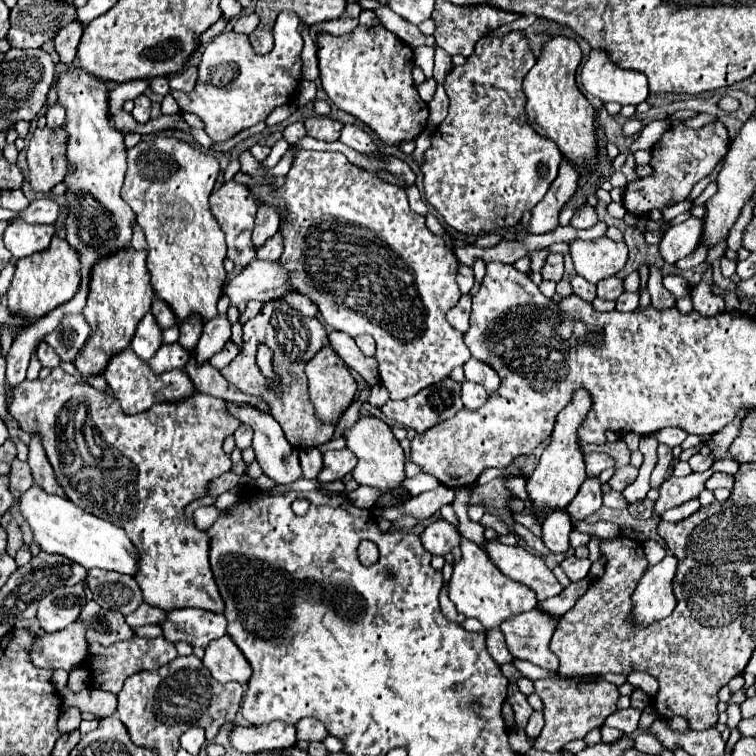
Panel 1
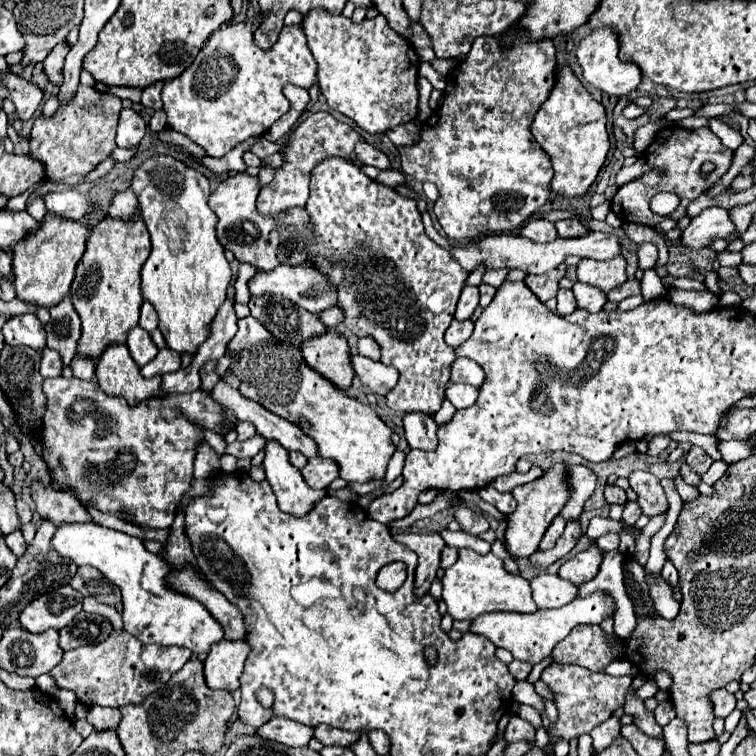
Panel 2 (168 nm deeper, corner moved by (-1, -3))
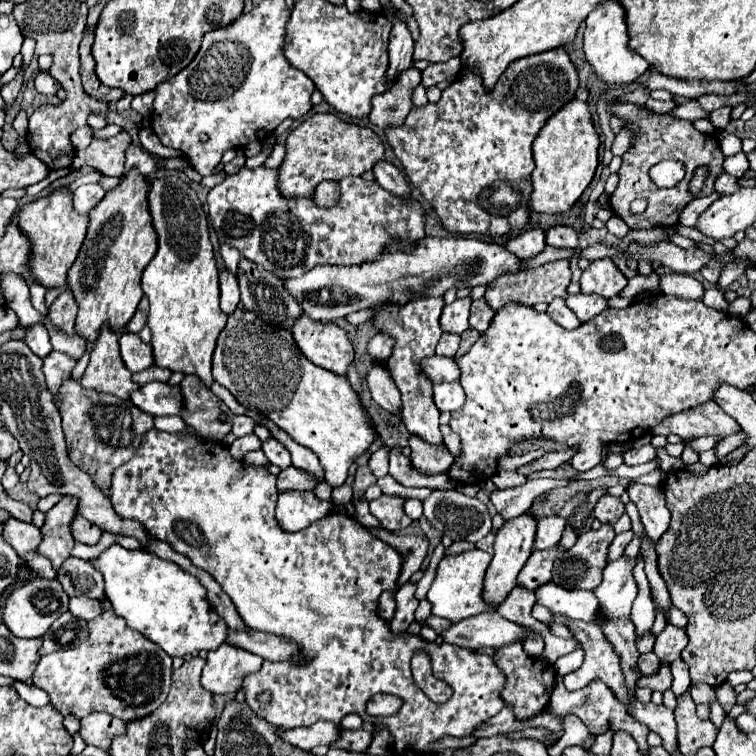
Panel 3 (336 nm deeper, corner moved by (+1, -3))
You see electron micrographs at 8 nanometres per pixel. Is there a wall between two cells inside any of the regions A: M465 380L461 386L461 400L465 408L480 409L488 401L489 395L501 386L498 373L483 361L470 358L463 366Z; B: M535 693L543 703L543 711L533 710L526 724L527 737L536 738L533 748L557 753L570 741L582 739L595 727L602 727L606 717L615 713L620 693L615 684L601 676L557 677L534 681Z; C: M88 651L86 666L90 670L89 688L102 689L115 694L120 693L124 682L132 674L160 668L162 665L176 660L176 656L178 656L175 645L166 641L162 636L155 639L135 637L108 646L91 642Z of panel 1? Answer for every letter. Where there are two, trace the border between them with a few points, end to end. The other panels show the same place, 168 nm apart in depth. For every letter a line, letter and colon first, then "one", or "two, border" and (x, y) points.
A: two, border (465, 380), (478, 383), (489, 394)
B: two, border (543, 711), (544, 723), (536, 738)
C: one

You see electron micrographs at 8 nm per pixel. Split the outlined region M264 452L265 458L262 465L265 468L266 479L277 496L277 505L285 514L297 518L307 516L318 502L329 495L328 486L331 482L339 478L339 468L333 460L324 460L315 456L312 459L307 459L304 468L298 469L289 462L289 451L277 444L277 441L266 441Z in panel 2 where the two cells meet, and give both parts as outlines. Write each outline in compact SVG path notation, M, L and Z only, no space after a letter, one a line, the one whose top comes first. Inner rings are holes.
M266 441L264 452L262 465L281 512L302 518L329 495L328 489L314 489L306 484L300 469L289 462L289 451L277 441Z
M317 456L307 459L307 464L300 471L306 484L314 489L328 489L331 482L339 478L337 464L333 460L324 460Z

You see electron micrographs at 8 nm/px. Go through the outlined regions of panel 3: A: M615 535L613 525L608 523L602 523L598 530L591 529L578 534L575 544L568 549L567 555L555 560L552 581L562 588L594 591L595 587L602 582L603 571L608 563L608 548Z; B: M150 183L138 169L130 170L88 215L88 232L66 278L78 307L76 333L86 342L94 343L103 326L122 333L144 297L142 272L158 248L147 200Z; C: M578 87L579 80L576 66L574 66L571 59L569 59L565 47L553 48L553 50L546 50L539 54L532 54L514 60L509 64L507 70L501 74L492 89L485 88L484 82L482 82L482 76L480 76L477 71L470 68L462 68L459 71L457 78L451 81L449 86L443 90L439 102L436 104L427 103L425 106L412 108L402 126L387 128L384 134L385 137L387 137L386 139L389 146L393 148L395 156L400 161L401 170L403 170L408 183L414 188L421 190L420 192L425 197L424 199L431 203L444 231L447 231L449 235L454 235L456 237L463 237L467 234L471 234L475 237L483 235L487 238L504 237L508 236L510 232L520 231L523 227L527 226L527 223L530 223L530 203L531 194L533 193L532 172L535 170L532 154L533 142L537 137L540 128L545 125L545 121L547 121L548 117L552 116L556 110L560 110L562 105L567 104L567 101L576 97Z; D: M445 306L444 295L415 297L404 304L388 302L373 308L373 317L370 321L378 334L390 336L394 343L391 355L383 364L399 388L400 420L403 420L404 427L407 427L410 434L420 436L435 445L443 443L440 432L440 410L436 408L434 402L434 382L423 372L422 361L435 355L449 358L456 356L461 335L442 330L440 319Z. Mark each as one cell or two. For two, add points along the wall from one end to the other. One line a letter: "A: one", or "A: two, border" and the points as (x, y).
A: one
B: one
C: one
D: two, border (444, 331), (436, 343), (436, 354)

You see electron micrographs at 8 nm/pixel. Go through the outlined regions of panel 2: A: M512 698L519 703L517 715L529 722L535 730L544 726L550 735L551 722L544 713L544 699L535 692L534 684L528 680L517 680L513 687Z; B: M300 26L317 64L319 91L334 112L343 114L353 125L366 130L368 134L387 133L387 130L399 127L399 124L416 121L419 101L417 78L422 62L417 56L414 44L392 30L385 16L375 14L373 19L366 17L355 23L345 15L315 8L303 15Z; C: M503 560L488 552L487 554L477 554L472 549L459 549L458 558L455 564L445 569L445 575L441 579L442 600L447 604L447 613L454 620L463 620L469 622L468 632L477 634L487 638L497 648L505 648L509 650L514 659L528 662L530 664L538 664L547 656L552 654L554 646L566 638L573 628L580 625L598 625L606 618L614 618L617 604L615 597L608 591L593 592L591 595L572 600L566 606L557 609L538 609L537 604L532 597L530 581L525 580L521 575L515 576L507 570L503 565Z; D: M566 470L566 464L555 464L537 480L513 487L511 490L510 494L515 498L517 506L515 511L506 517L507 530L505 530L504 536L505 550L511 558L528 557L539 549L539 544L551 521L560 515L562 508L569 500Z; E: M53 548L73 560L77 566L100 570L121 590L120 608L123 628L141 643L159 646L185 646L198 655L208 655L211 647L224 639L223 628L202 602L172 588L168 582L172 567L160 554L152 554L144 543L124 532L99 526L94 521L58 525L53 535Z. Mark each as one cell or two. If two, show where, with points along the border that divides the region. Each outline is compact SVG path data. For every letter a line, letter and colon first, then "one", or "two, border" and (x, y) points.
A: two, border (519, 704), (525, 703), (530, 705), (541, 717), (542, 725)
B: one
C: two, border (536, 610), (532, 612), (488, 611), (478, 615), (469, 622)
D: one
E: one

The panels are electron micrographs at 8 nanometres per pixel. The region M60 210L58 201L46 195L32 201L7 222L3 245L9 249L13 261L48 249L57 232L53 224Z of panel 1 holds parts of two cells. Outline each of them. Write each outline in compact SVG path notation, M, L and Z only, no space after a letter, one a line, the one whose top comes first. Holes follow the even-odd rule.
M46 195L41 199L32 201L26 209L18 211L16 217L10 219L7 223L12 224L12 222L24 221L30 225L54 224L57 217L59 217L60 210L61 207L58 201Z
M24 221L12 222L4 231L3 245L9 249L15 261L48 249L56 232L53 224L30 225Z

